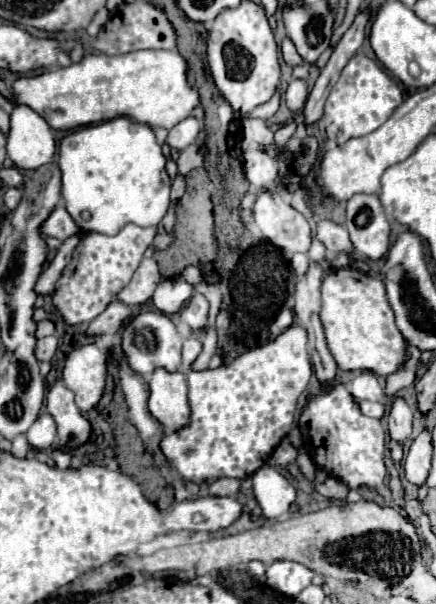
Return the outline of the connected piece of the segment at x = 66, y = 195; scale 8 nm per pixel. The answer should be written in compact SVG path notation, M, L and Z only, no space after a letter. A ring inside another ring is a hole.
M116 117L98 125L86 125L66 135L60 143L58 165L62 171L64 207L80 227L80 233L98 231L104 235L114 235L126 223L140 227L158 225L170 209L170 179L164 169L166 157L162 153L162 147L156 143L156 137L148 125L136 123L128 117ZM84 209L90 211L90 221L80 219L80 213Z

